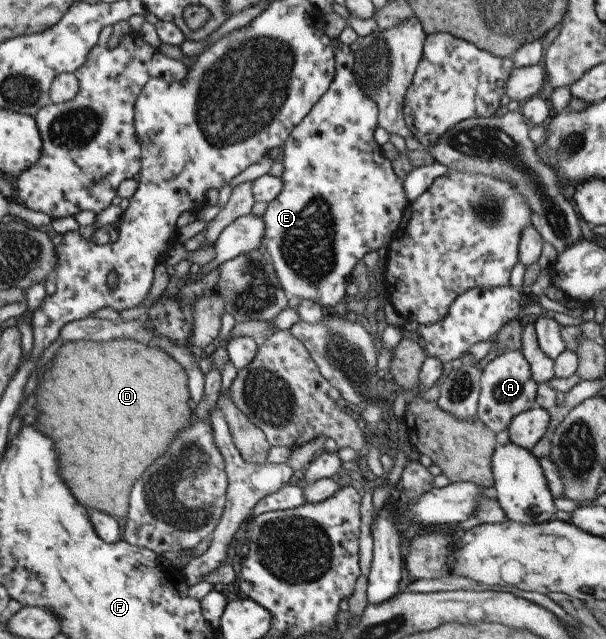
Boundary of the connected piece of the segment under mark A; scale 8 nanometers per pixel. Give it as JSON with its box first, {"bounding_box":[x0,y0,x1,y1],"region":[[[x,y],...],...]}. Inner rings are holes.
{"bounding_box":[474,351,536,433],"region":[[[504,351],[496,355],[481,370],[474,418],[495,433],[506,429],[513,416],[535,406],[536,385],[530,377],[528,363],[520,351]]]}

